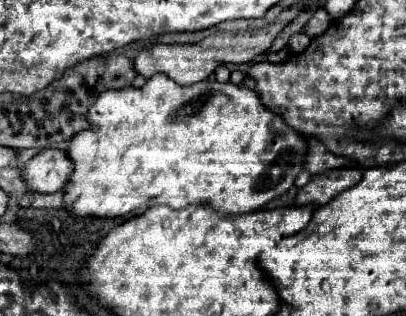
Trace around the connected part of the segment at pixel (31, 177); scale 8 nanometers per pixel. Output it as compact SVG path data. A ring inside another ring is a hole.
M42 149L30 161L20 165L20 177L30 193L56 193L60 191L72 171L70 159L64 151Z

